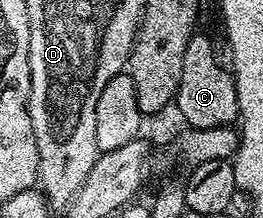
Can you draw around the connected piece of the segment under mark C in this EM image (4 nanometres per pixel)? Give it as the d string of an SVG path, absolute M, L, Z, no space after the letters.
M194 32L191 40L187 40L187 52L183 52L183 76L179 80L175 99L175 107L185 117L184 125L195 130L236 123L241 113L232 73L221 67L213 51L213 42L207 35L205 32Z

